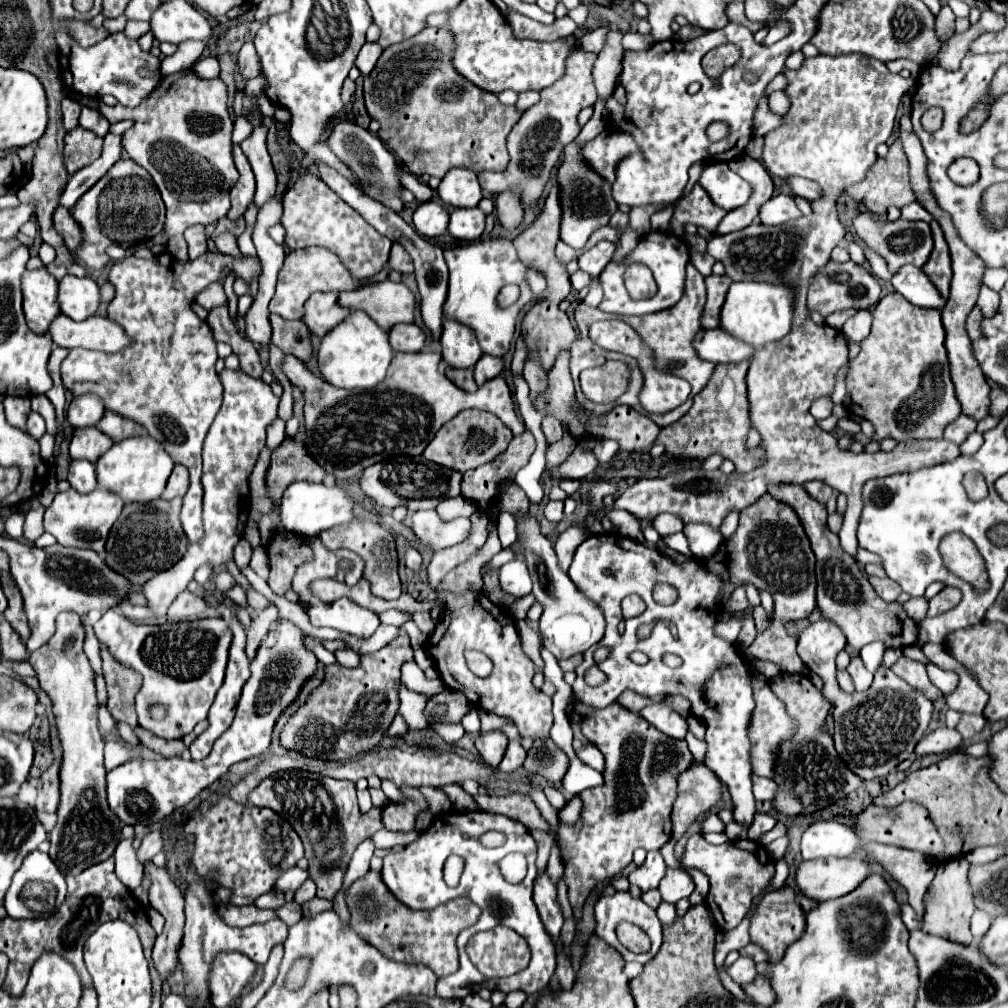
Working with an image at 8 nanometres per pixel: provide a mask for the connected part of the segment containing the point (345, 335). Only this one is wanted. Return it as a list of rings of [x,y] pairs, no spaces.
[[[353,310],[341,324],[331,328],[319,346],[317,362],[321,376],[337,388],[375,388],[385,380],[391,364],[393,350],[387,340],[387,332],[381,330],[365,312]]]

